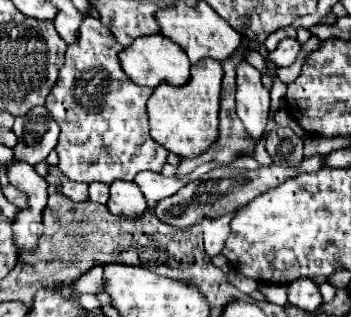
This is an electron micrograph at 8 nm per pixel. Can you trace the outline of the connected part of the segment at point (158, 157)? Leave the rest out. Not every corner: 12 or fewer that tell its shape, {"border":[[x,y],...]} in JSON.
{"border":[[91,16],[45,108],[57,168],[85,184],[161,172],[153,90]]}

